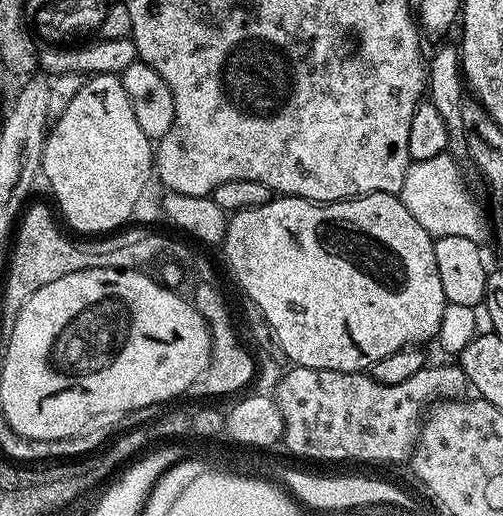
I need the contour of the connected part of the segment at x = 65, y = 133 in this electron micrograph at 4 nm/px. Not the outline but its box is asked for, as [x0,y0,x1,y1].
[40,76,155,234]

